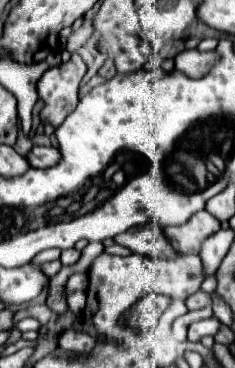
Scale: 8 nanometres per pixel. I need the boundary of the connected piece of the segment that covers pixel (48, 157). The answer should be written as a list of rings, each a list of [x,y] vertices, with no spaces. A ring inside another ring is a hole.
[[[34,146],[28,154],[32,168],[50,168],[60,162],[60,150],[54,146]]]

